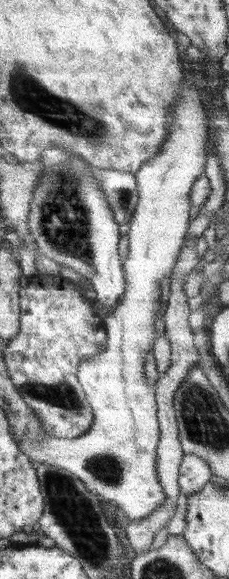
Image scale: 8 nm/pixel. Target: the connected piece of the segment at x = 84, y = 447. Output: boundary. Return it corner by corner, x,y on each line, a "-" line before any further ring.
184,81
180,100
174,108
175,120
170,126
170,136
162,150
150,158
137,173
139,205
135,209
128,232
129,252
124,262
126,270
126,294
116,309
104,320
108,334
106,349
99,354
88,356
80,366
79,378
94,411
94,423
89,431
76,439
60,439
47,436
43,440
16,438
20,449
34,464
44,463
63,468
77,475
87,488
101,499
123,509
131,521
140,521
157,511
165,499
165,489
159,482
158,444
161,440
160,420
156,385
151,384
146,375
146,356
154,350
157,338
157,320
163,310
163,292
174,274
182,248
186,244
191,228
192,189
206,171
207,141
211,138
208,122
209,110
203,104
201,89

